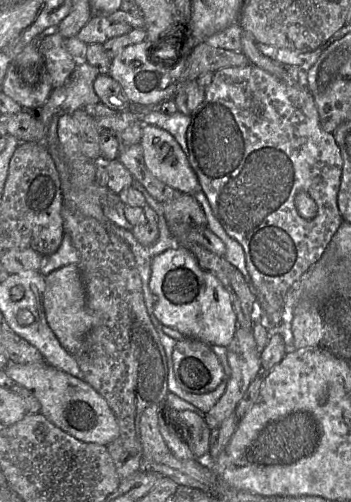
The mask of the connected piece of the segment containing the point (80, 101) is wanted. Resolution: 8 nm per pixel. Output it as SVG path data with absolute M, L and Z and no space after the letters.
M85 60L77 62L77 66L66 82L66 98L63 103L63 111L66 112L73 112L100 102L94 90L94 81L99 71Z

